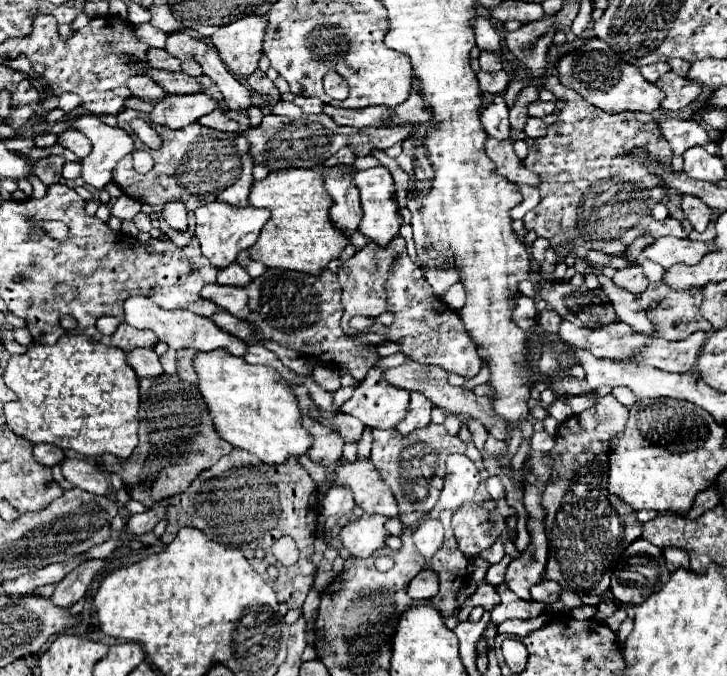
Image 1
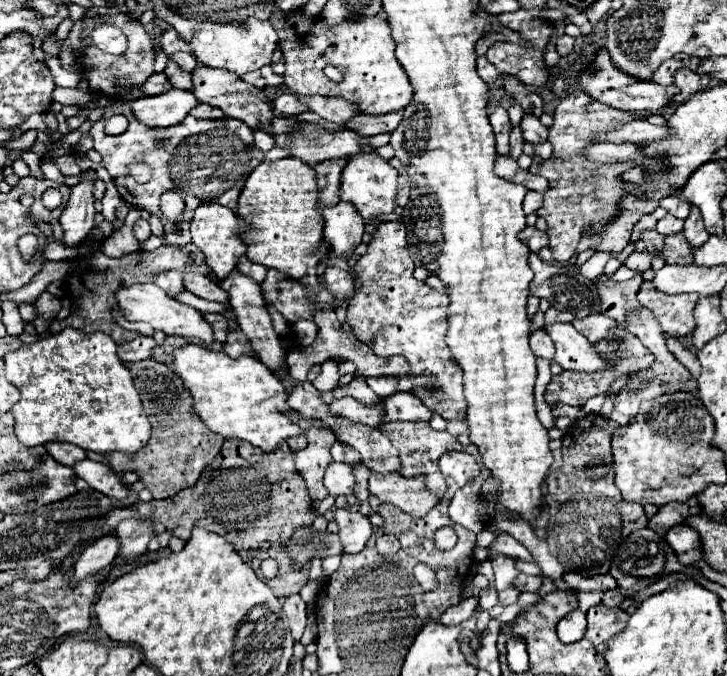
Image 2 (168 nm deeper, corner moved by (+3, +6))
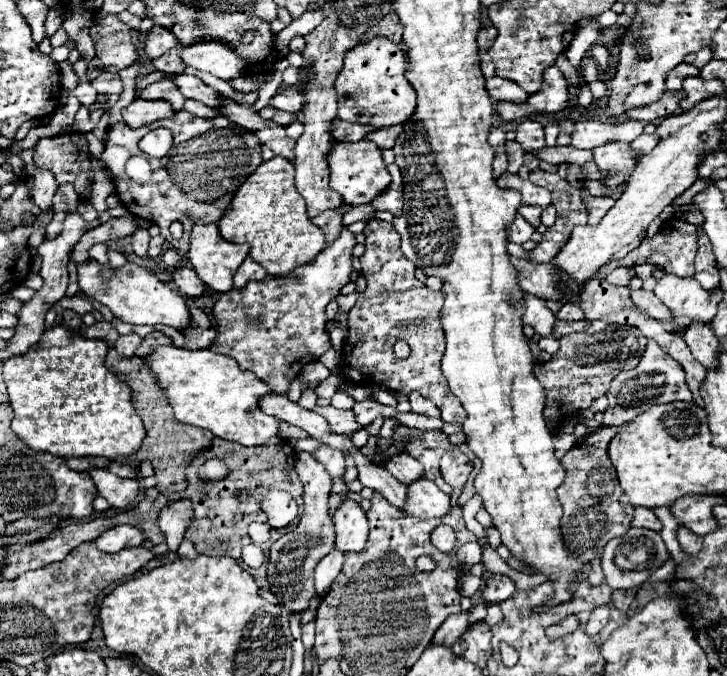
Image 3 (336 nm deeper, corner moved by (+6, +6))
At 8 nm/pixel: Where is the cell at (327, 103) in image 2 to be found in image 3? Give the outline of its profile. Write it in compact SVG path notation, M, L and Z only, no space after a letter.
M286 87L280 89L268 103L268 107L272 109L280 109L280 111L288 111L288 113L298 113L302 111L302 95L296 87Z

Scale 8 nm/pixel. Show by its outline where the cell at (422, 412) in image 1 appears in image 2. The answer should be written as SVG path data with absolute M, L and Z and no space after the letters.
M395 393L383 399L383 421L429 421L431 409L413 393Z

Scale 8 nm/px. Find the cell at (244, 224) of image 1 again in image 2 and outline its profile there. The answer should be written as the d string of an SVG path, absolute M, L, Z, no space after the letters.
M205 201L203 205L199 205L195 209L193 219L191 219L191 237L193 237L193 243L203 251L205 261L217 279L227 277L235 269L239 257L245 253L247 247L241 241L241 235L249 227L251 225L247 219L239 217L235 211L231 211L219 203L213 203L213 201Z

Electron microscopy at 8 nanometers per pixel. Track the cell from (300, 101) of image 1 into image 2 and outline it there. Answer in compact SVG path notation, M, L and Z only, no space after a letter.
M283 93L273 101L273 109L277 115L299 115L307 111L307 107L299 101L297 95L293 93Z

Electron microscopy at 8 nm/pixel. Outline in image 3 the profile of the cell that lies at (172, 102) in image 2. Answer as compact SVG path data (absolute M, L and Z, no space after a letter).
M140 97L134 99L126 109L122 109L124 123L132 129L152 125L152 123L172 117L172 115L174 115L174 111L168 105L168 101L144 101Z

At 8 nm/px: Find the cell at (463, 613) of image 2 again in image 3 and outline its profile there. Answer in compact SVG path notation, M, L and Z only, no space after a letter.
M458 613L458 615L450 615L434 633L432 643L436 645L444 645L444 647L452 647L462 633L468 629L468 613Z

